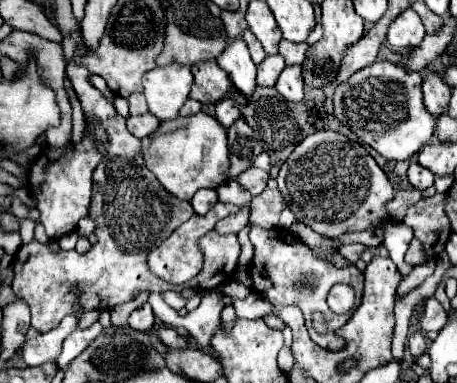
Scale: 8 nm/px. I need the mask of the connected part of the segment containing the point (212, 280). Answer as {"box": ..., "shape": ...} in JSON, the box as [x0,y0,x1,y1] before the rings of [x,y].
{"box":[177,230,241,291],"shape":[[[213,230],[203,236],[199,242],[199,247],[205,255],[205,265],[203,273],[199,273],[195,279],[185,283],[183,287],[177,285],[177,291],[181,289],[215,289],[217,285],[223,285],[231,279],[231,275],[237,271],[239,263],[239,253],[241,245],[237,241],[237,235],[221,235]]]}

